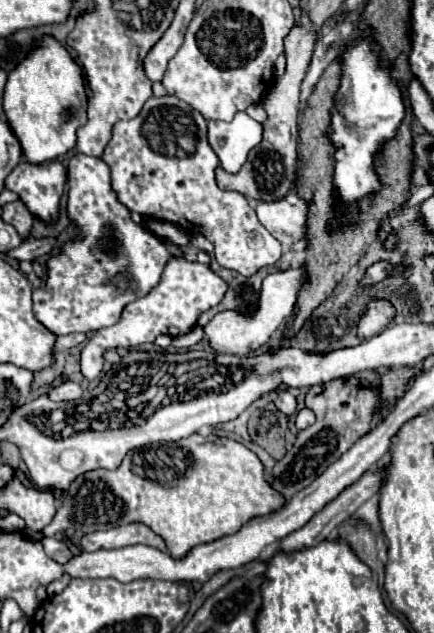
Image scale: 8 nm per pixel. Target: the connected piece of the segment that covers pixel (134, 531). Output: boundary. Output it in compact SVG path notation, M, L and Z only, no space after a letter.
M127 524L111 530L101 530L93 534L85 534L81 540L81 548L85 552L103 550L103 548L125 548L133 544L147 544L147 546L159 548L161 552L167 550L165 540L145 524Z

